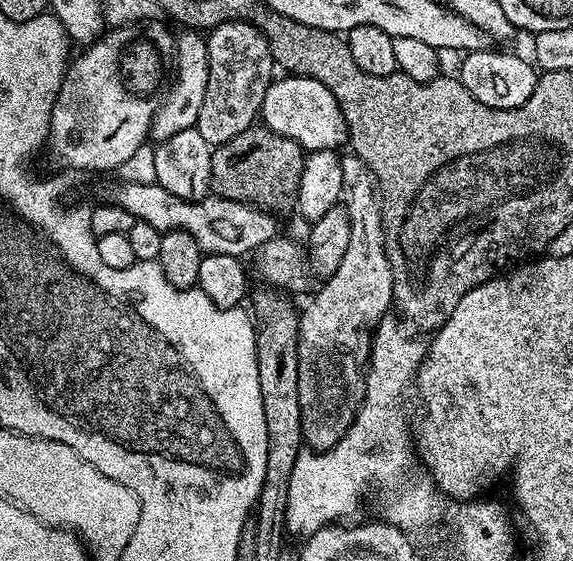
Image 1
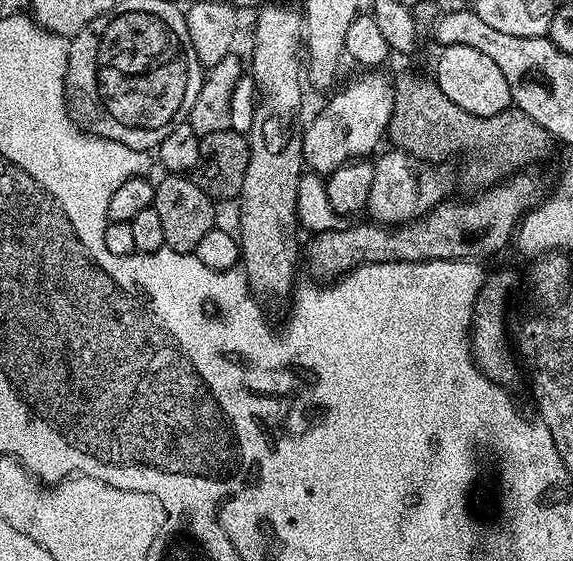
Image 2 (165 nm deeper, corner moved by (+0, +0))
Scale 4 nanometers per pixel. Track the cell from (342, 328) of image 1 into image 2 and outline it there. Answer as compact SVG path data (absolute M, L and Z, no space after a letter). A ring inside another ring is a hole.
M381 151L374 160L374 182L370 186L366 212L372 215L369 217L375 223L391 226L405 224L407 220L419 220L424 213L453 195L456 176L452 173L451 163L421 162L409 152L391 151Z

